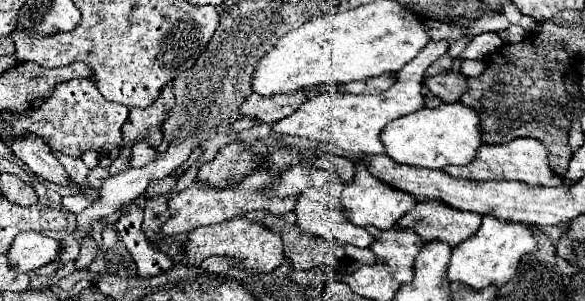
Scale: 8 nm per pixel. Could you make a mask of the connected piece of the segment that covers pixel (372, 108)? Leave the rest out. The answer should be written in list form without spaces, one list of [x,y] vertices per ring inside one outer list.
[[[431,41],[427,47],[397,73],[397,81],[391,89],[379,95],[331,95],[321,93],[307,99],[293,115],[277,121],[271,129],[285,137],[303,137],[309,141],[327,141],[335,143],[347,155],[381,155],[383,143],[379,141],[379,131],[391,121],[399,119],[399,115],[407,115],[413,111],[423,109],[423,95],[421,95],[421,81],[426,69],[441,55],[449,51],[449,43]]]

